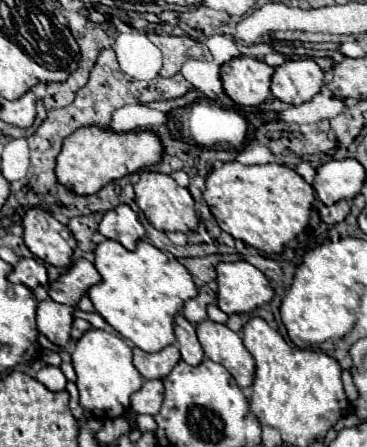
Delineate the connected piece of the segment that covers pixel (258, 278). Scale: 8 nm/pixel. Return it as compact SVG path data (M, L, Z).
M219 263L217 265L217 307L231 313L249 313L271 301L273 289L269 279L251 263Z

